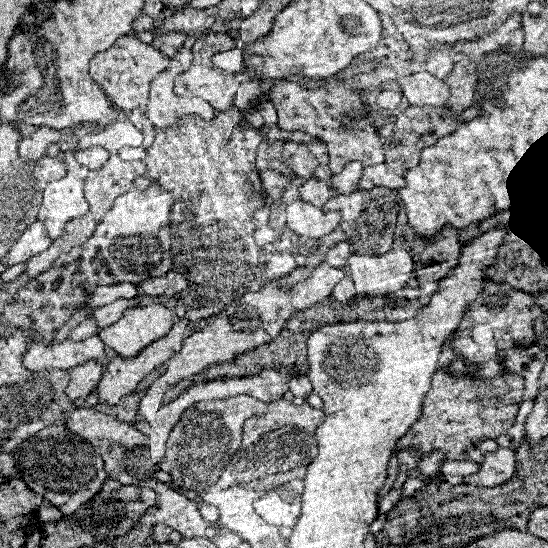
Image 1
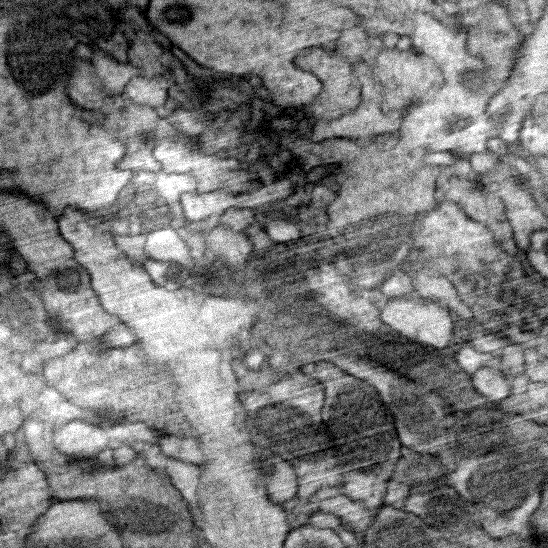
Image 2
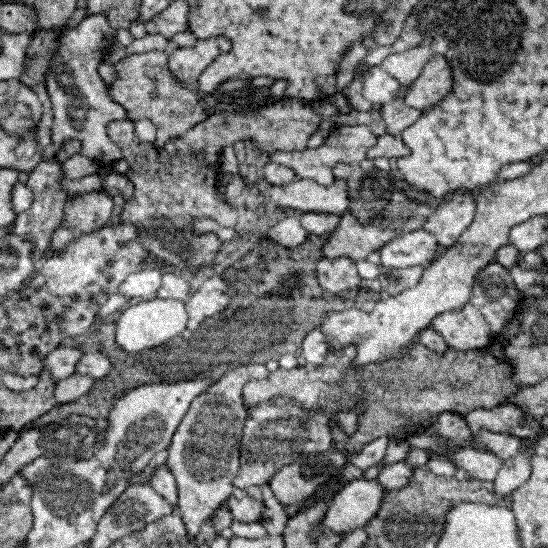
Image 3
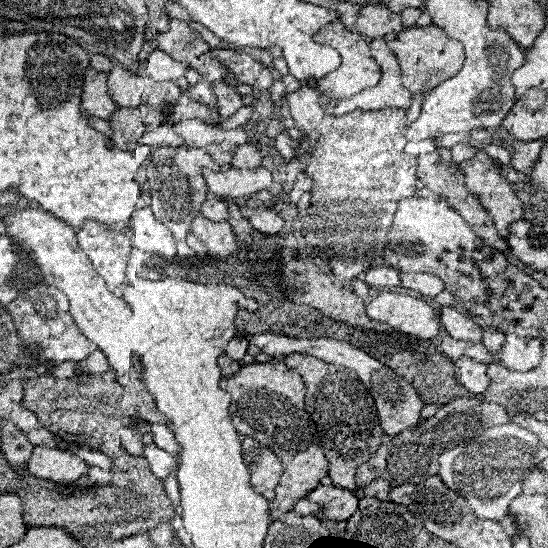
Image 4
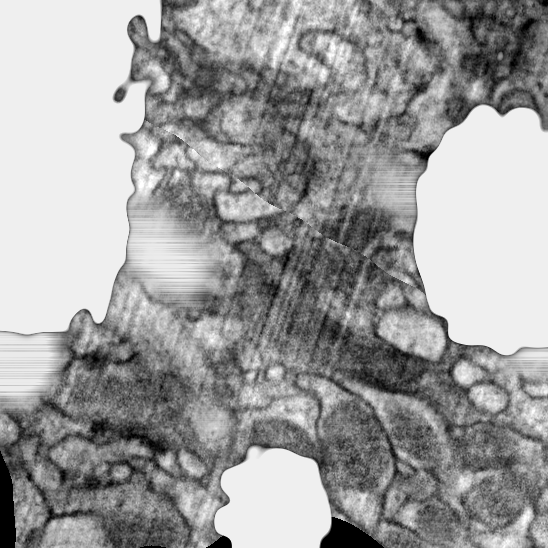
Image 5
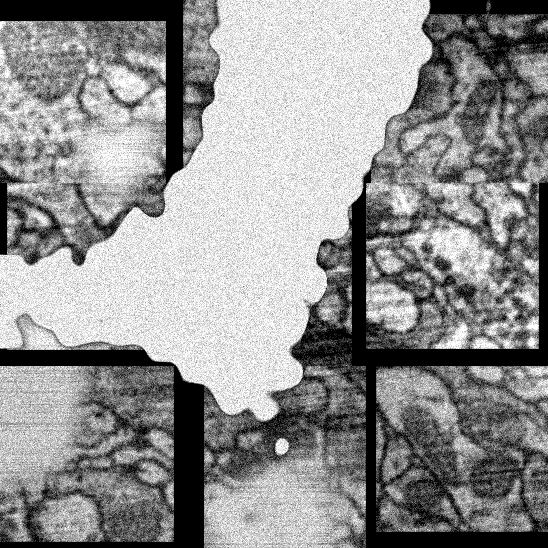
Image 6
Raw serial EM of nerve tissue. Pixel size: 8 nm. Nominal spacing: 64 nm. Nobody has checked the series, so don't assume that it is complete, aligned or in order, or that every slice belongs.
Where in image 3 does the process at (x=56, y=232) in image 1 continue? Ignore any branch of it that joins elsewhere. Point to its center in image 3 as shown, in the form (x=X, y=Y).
(x=45, y=214)

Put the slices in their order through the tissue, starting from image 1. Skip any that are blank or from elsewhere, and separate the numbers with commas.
1, 4, 2, 5, 3, 6

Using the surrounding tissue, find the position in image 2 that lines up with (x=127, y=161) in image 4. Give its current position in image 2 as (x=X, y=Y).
(x=110, y=150)

